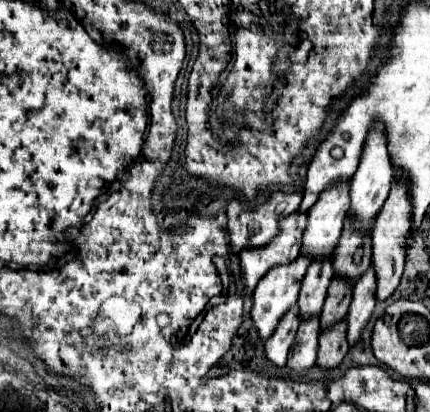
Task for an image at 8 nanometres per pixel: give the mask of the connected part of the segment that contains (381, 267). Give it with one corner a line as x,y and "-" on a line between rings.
404,180
392,182
390,196
376,216
376,224
372,228
372,268
376,272
376,300
384,302
394,294
400,284
404,272
404,258
406,258
406,236
410,232
410,204
408,204
408,188

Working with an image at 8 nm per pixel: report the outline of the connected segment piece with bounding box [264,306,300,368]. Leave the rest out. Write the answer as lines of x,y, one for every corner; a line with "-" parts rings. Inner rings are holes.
292,306
292,310
288,310
284,314
284,318
280,320
276,332
264,342
264,354
266,358
282,368
286,364
286,356
288,356
288,350
294,342
294,336
296,336
296,330
300,326
300,318
298,318
298,306

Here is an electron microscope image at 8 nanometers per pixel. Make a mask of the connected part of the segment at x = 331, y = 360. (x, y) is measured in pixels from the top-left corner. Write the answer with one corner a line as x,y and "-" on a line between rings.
340,322
320,334
320,346
318,346
318,358
316,364
322,370
332,370
336,368
342,358
348,352
348,342
346,342
346,322

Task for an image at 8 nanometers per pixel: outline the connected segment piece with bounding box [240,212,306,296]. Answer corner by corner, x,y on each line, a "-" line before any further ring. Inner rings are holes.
294,212
288,218
280,220
280,234
272,242
268,242
268,246
240,252
242,284
248,296
254,294
258,280
268,270
290,264
298,258
304,228
306,228
306,214

